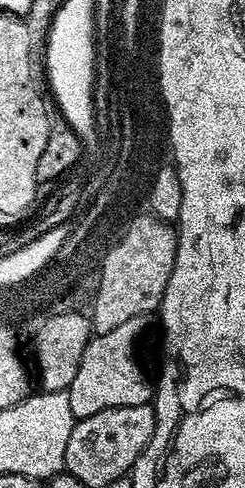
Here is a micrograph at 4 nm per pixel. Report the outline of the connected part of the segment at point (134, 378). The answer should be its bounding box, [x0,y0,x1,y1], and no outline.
[67,316,155,419]

